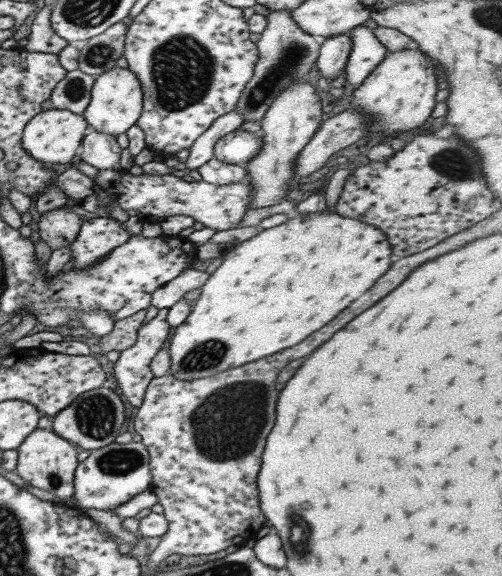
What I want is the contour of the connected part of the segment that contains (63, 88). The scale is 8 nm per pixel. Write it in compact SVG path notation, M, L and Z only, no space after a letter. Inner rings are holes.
M77 69L66 72L65 78L55 86L50 96L53 109L71 110L74 114L85 113L90 104L92 87L96 77Z

